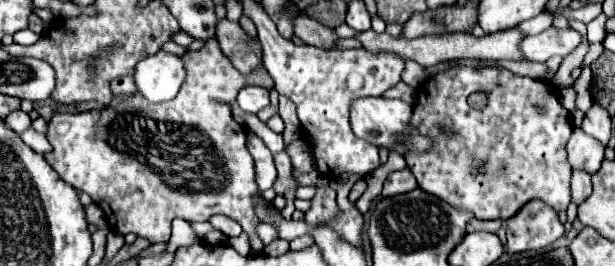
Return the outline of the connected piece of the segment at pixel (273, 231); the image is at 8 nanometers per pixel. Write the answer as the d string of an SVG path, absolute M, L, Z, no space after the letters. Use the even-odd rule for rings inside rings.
M263 223L263 225L257 229L257 235L259 235L259 239L263 241L265 247L267 247L271 241L279 239L279 235L277 235L277 227L273 227L271 223Z

